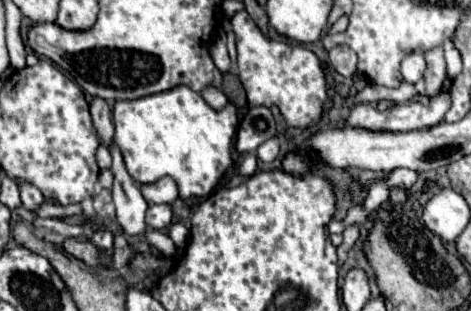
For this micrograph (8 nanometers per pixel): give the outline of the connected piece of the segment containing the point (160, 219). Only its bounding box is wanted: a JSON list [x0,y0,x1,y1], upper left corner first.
[146,205,172,229]

